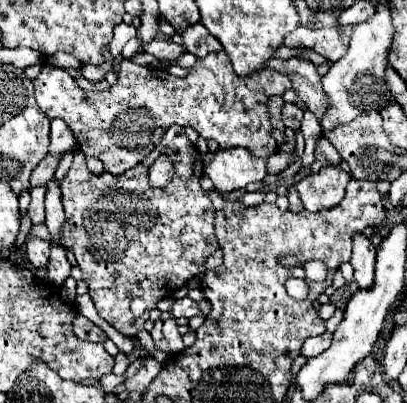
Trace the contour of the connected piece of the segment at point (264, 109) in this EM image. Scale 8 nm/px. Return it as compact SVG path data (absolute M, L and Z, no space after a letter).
M224 51L198 59L186 77L174 77L166 69L142 67L122 59L118 83L104 91L84 91L68 71L44 65L34 79L34 97L38 107L50 119L64 119L76 135L78 149L86 157L96 157L112 175L122 175L138 165L162 139L170 125L194 127L200 137L214 139L222 149L246 147L254 157L270 157L278 145L272 137L268 101L292 89L288 75L274 69L260 69L250 77L238 77L232 71Z

